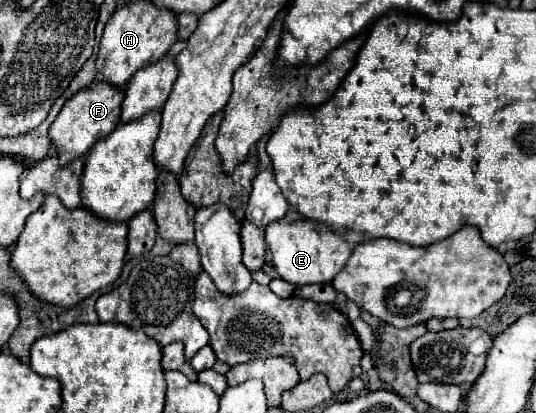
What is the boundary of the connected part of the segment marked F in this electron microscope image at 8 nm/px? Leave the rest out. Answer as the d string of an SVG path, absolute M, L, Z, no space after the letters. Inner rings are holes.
M93 82L93 86L87 86L73 94L69 98L61 112L57 114L55 122L49 128L53 148L59 152L59 164L69 164L71 160L83 156L87 150L93 148L93 144L101 138L105 138L109 132L115 130L119 124L119 106L123 102L123 90L111 90L107 82Z

